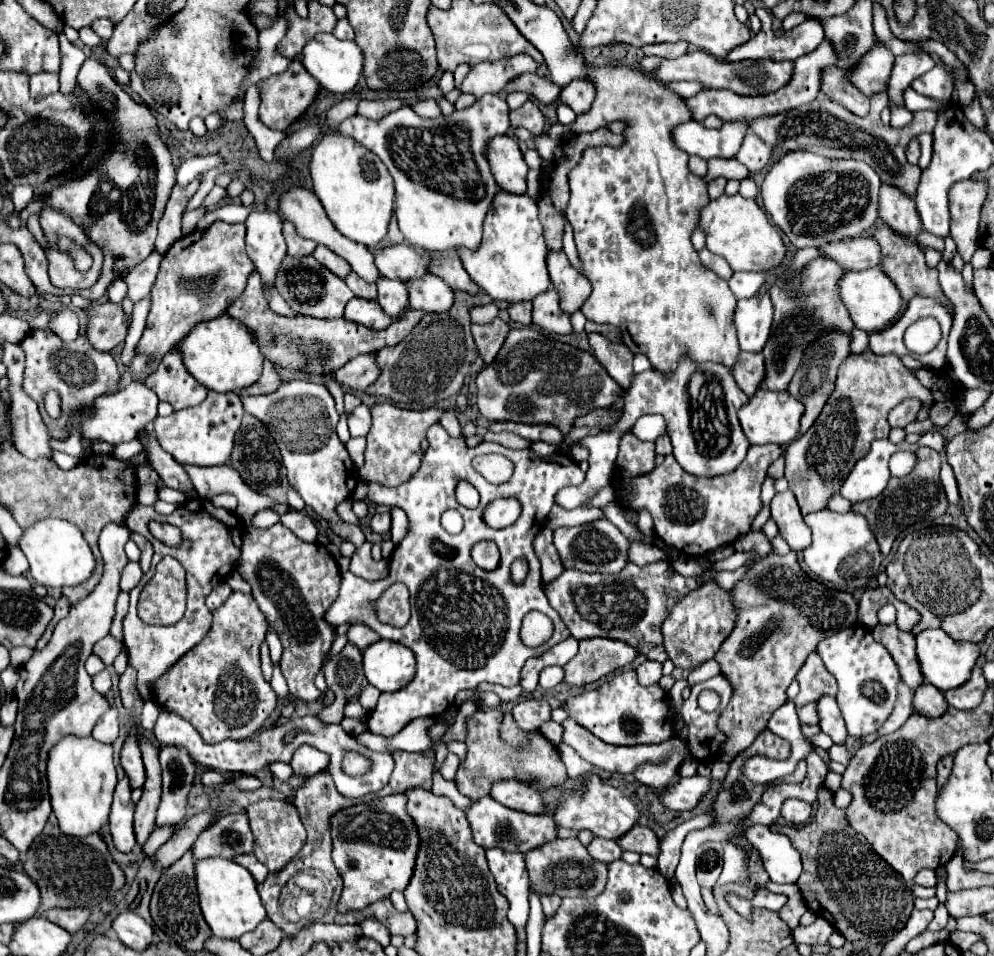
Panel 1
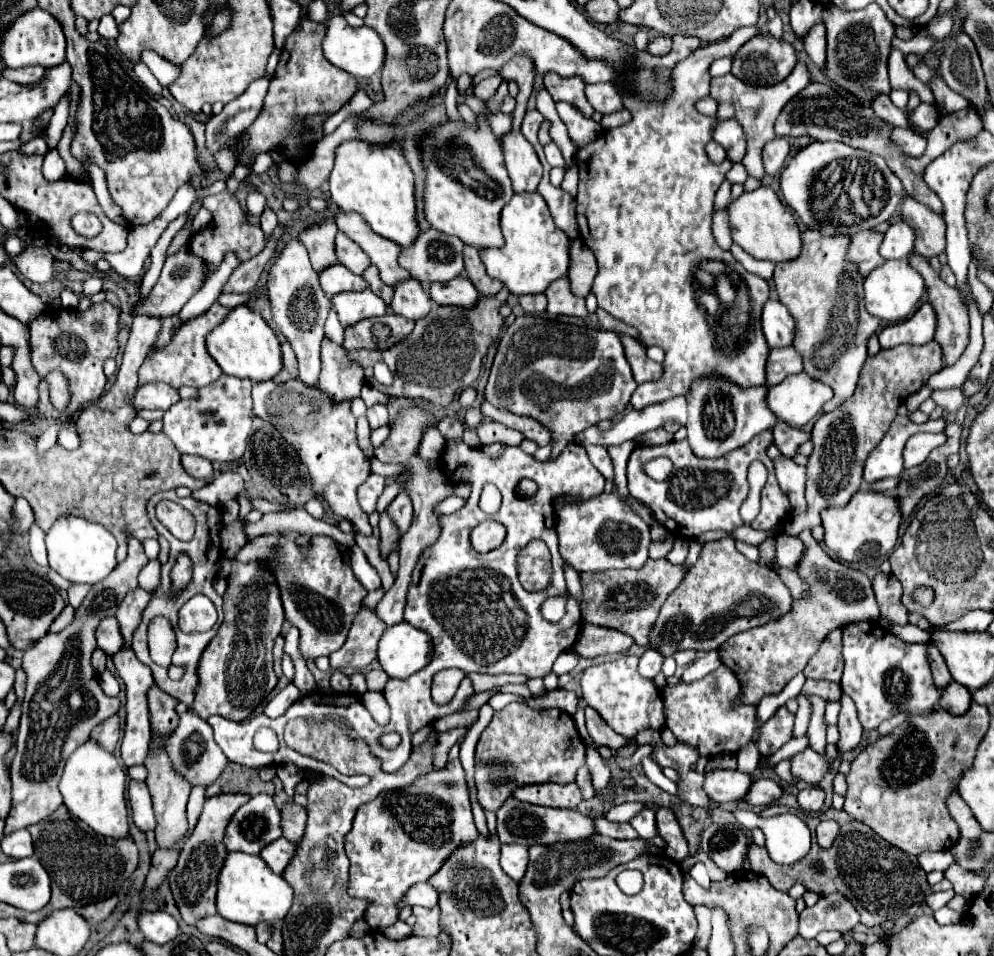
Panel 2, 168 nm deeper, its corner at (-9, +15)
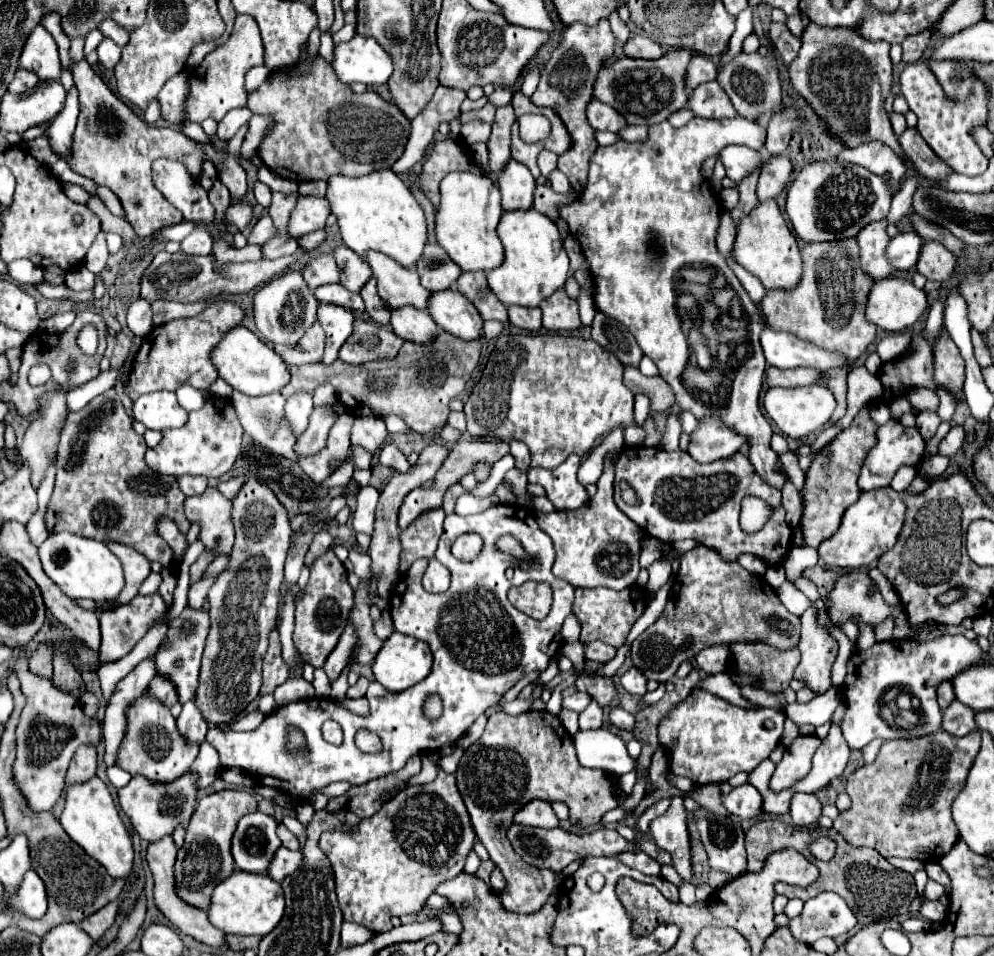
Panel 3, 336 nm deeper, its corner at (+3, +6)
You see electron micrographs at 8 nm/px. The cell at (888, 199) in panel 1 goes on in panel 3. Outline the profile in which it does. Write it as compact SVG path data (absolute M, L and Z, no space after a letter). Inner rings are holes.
M924 240L924 250L920 250L920 262L916 270L928 280L938 280L948 284L956 272L956 256L938 242Z

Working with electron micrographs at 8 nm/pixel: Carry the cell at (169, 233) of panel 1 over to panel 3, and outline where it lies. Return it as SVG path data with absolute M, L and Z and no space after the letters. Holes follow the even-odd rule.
M258 66L258 68L252 68L248 74L246 74L246 92L254 92L258 90L258 86L268 78L270 70L266 66Z

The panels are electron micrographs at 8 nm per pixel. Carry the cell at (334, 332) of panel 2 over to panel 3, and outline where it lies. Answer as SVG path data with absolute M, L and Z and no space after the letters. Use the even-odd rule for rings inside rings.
M326 383L315 390L313 394L314 406L323 406L324 404L333 404L337 400L334 388Z

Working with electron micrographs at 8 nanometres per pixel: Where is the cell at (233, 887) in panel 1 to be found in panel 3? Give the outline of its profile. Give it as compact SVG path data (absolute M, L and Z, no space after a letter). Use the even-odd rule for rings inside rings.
M234 870L224 882L216 886L208 910L210 922L224 930L226 934L256 934L256 936L266 936L268 932L272 932L280 922L282 914L284 914L282 886L264 874L248 874L242 870Z

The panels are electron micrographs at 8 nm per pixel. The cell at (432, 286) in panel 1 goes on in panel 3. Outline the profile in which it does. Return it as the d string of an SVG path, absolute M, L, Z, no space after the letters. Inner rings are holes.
M454 288L432 292L426 310L442 330L454 334L456 338L476 340L482 336L482 316L474 304Z

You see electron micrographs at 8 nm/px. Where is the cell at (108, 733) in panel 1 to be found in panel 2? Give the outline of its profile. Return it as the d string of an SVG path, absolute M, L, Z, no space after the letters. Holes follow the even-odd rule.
M118 715L110 717L108 721L102 721L96 729L92 729L90 739L94 739L102 749L114 751L118 739L120 739L120 723L118 723Z

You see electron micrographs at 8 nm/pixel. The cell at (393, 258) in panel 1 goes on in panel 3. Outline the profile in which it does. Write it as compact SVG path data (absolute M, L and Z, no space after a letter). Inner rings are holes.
M426 244L422 258L418 260L418 276L424 288L430 292L452 288L460 276L460 266L452 262L444 248L438 244Z

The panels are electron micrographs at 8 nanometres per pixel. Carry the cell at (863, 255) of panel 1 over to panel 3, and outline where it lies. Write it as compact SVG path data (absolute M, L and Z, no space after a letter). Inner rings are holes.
M900 232L898 236L890 238L888 262L892 262L896 270L910 270L912 266L916 266L920 246L922 246L922 238L916 232L908 232L908 234Z

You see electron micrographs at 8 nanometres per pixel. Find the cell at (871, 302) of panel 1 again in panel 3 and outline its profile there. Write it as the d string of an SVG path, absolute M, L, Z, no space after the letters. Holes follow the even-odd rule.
M900 276L874 280L866 302L866 318L888 332L902 332L928 308L926 292Z

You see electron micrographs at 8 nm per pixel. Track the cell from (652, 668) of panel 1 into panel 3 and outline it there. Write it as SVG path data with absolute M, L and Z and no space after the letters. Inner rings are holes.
M632 666L622 678L620 678L622 686L626 692L630 694L638 694L638 696L644 696L646 694L646 678L640 670L636 670L636 666Z

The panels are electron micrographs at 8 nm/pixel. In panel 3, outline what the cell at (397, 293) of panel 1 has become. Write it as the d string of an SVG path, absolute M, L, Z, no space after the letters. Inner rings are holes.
M402 306L400 310L392 310L390 324L398 338L412 340L416 344L428 344L440 332L430 314L426 310L416 310L414 306Z

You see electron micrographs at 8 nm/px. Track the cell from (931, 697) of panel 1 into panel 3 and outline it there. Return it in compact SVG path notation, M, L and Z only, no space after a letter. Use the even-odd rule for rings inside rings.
M952 702L952 706L948 706L948 710L944 710L942 714L944 722L942 722L942 728L954 736L966 736L968 732L976 730L976 724L974 724L974 712L972 708L964 706L962 702Z

